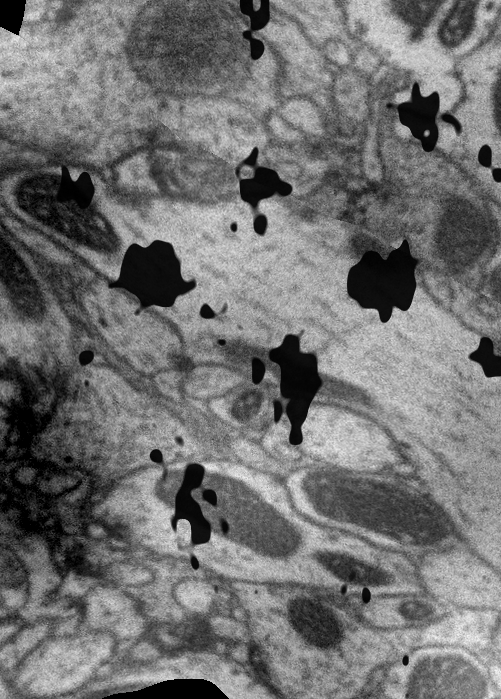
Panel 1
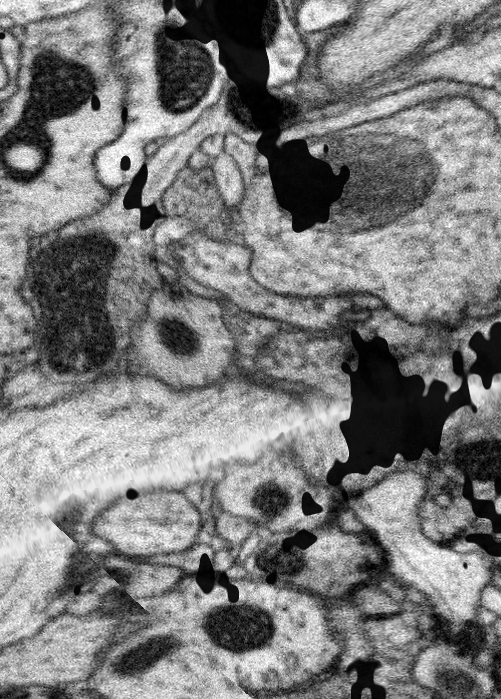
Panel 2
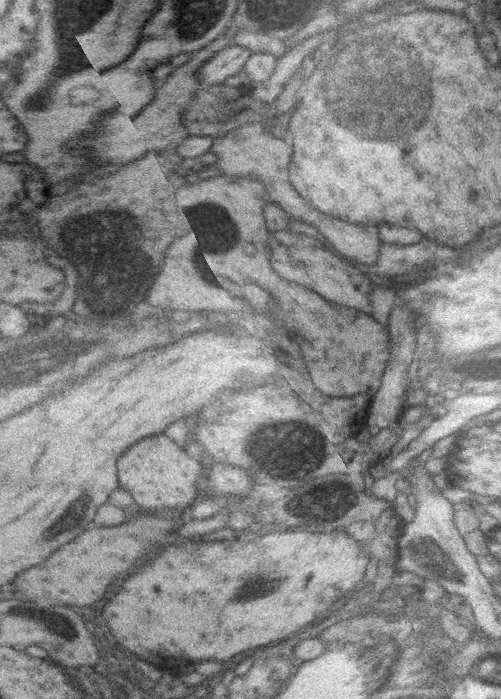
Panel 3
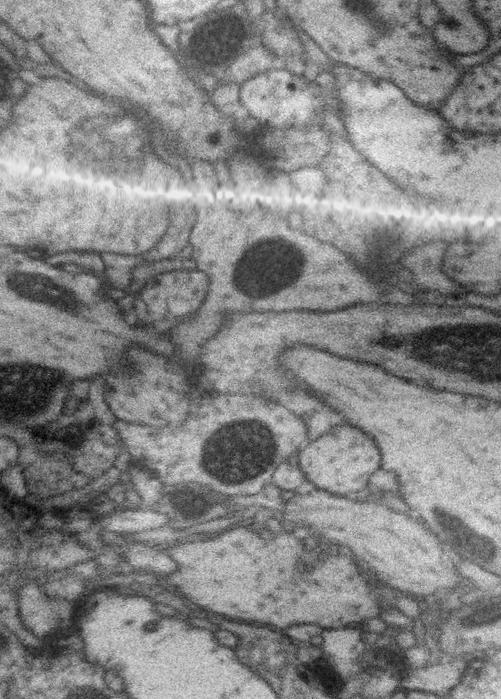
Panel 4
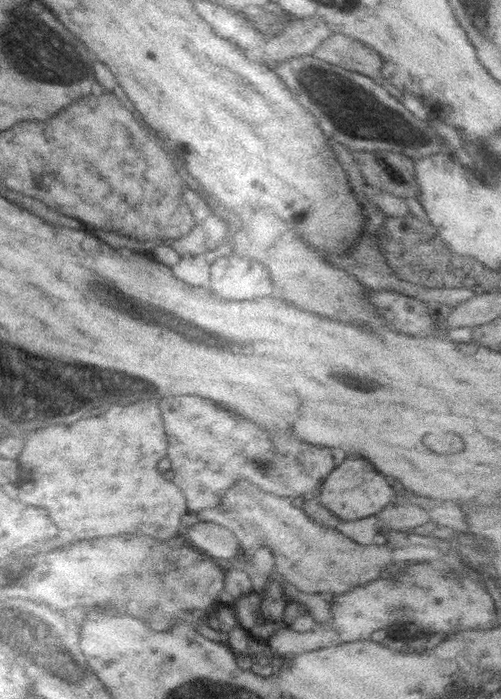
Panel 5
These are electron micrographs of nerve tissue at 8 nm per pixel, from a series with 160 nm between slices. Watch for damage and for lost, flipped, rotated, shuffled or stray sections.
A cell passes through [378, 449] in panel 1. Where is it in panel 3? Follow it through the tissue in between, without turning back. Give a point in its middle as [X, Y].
[157, 474]

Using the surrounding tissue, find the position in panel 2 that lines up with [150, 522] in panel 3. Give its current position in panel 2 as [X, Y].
[155, 567]

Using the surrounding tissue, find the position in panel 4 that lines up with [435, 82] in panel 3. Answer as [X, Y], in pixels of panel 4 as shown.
[50, 145]

